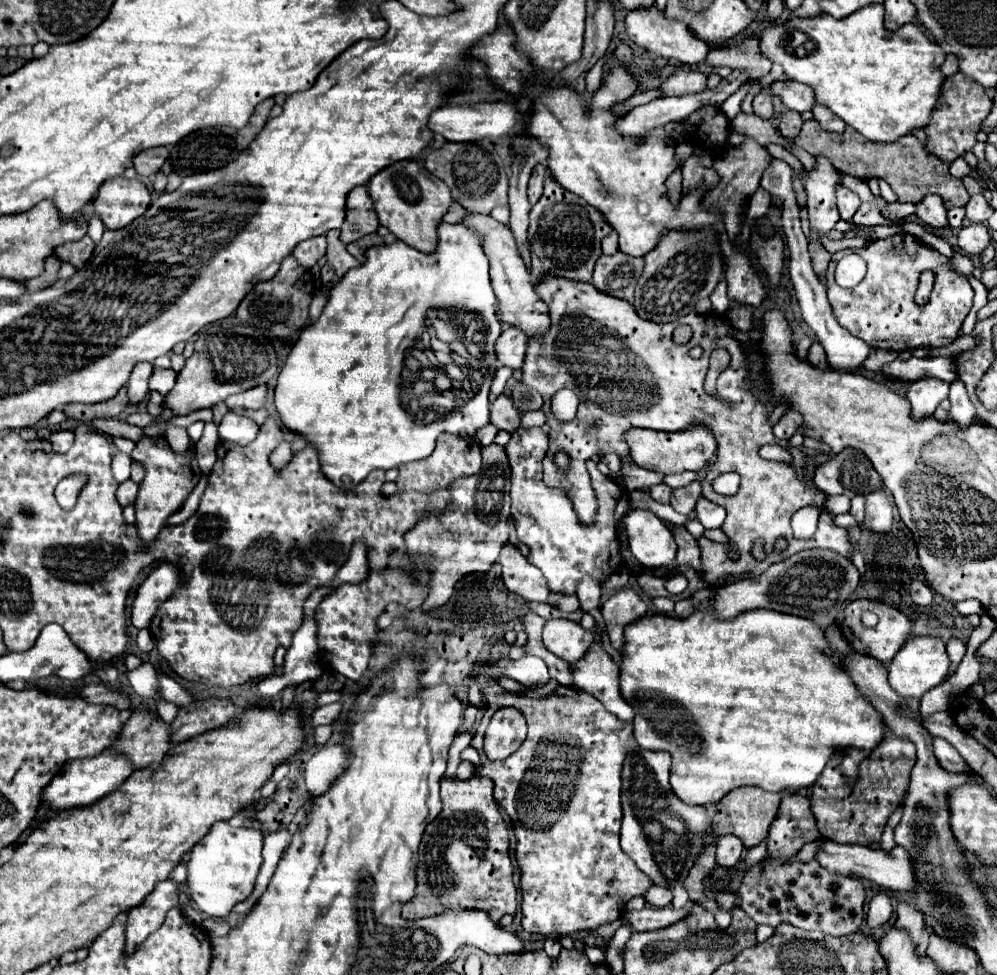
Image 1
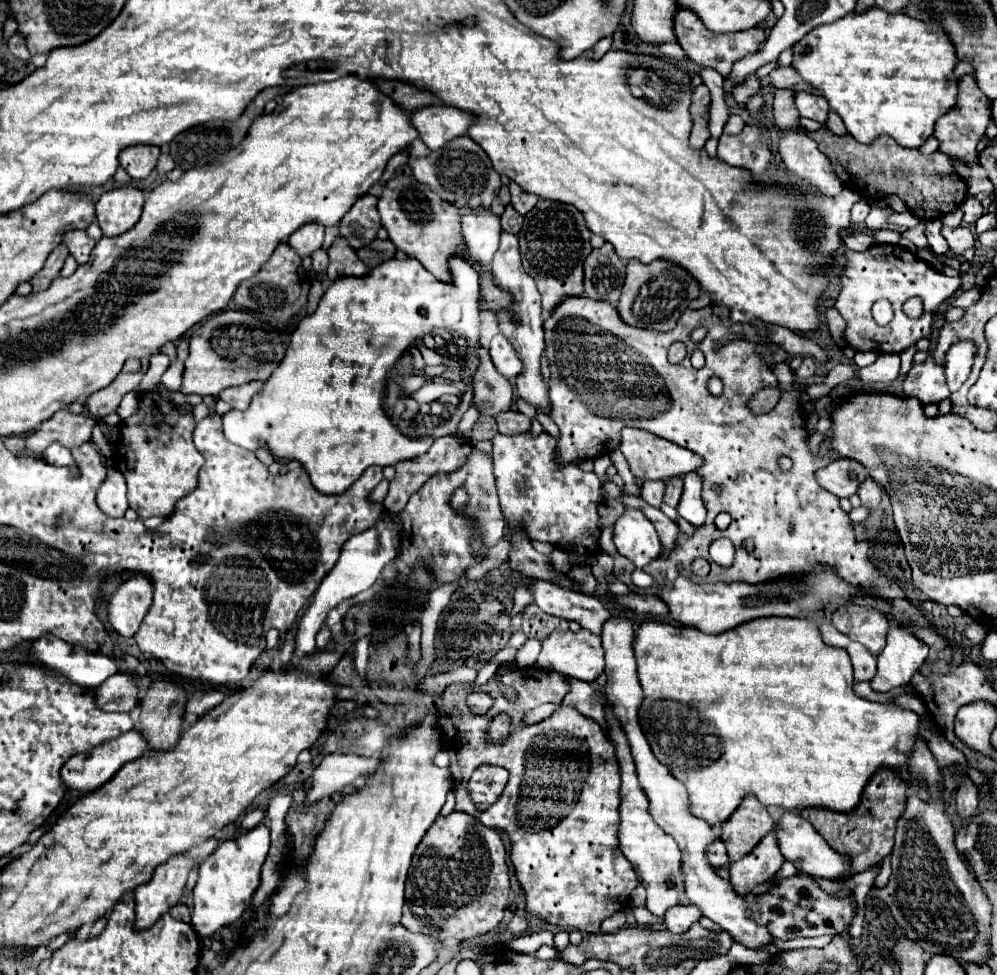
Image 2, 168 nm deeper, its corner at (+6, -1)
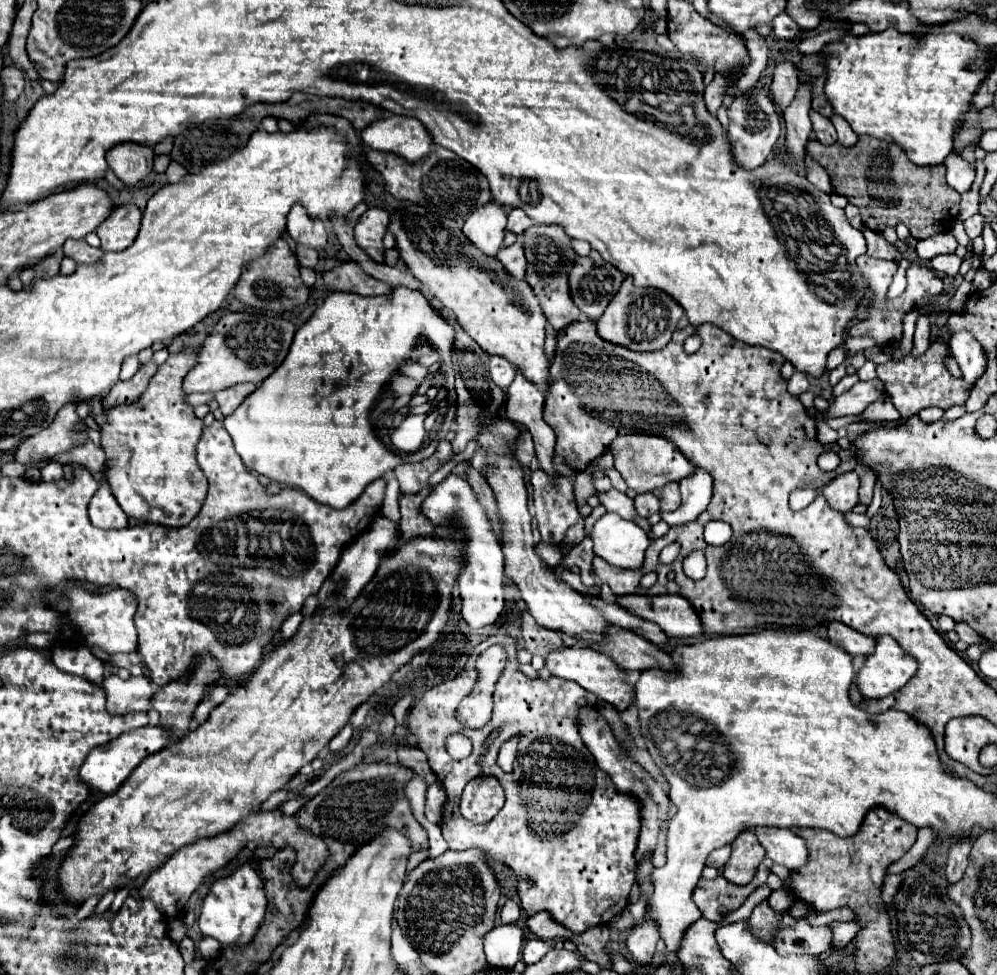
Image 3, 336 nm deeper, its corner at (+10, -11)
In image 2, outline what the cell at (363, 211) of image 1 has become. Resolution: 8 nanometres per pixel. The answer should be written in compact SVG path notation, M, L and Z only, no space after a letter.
M362 195L356 199L356 203L350 207L350 211L340 221L340 237L348 241L350 247L362 249L366 247L380 229L380 217L376 211L376 195Z

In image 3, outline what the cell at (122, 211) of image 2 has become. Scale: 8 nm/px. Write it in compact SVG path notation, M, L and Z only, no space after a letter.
M122 205L112 211L112 215L96 229L102 251L124 251L128 249L140 231L142 213L136 205Z

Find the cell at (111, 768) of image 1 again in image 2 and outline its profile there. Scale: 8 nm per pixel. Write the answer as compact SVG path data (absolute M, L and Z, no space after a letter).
M132 729L130 733L124 733L122 737L116 737L114 741L102 743L102 745L94 747L92 751L70 757L64 763L64 767L60 771L60 777L62 777L62 783L68 789L90 793L90 791L96 791L98 787L102 787L106 781L110 781L114 777L114 773L120 771L126 763L142 757L144 753L146 753L146 745L142 745L142 737L138 737L138 733L134 733L134 729Z

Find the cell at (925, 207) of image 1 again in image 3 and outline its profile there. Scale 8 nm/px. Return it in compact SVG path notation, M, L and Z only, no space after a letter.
M938 255L936 259L930 261L930 267L938 273L954 277L960 269L960 263L962 263L962 259L956 259L956 255Z

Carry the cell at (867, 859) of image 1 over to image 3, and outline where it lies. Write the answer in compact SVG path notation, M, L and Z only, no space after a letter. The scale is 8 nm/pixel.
M756 827L754 833L756 833L760 845L766 849L766 857L770 857L774 863L784 865L790 871L794 871L806 863L806 859L808 859L806 843L790 829Z

